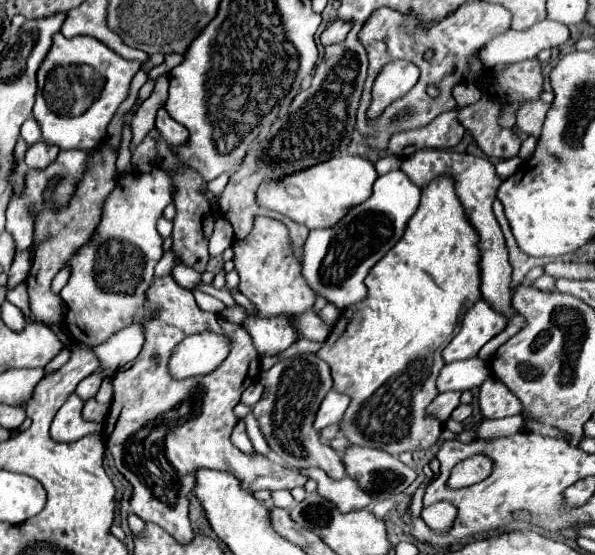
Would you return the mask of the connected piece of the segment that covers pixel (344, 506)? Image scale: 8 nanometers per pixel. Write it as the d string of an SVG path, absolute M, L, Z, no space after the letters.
M306 469L302 473L308 473L310 479L316 479L319 495L332 501L344 513L354 511L354 509L364 509L372 501L372 497L368 493L364 493L352 477L344 477L340 481L334 481L332 477L328 477L320 469Z

